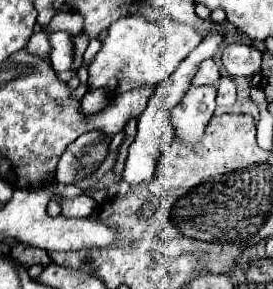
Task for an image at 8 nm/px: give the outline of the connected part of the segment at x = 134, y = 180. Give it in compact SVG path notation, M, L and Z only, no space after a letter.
M212 33L208 35L182 63L180 67L168 77L164 79L160 85L156 85L156 91L154 95L148 99L148 105L146 109L142 111L142 115L138 117L138 135L134 139L134 143L130 145L130 151L128 151L128 159L126 159L126 167L124 167L124 181L130 183L130 185L140 185L140 183L146 183L146 181L152 181L154 179L154 173L156 173L156 165L162 157L162 151L164 147L172 141L172 135L174 135L174 127L172 127L172 121L170 121L170 111L176 103L180 103L180 97L184 97L184 93L188 91L188 85L192 85L192 77L198 69L198 65L204 61L204 59L210 59L214 57L214 53L220 49L224 41L224 35L220 33Z

